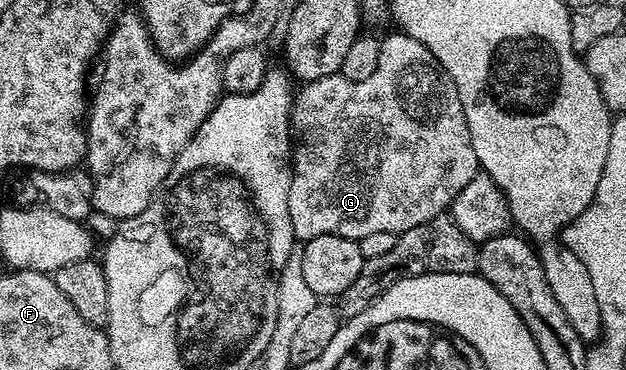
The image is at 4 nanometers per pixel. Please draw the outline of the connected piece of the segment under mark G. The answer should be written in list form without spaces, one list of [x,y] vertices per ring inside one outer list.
[[[403,33],[383,36],[380,39],[378,53],[378,69],[366,77],[366,81],[350,81],[339,73],[330,77],[315,79],[295,92],[292,101],[291,134],[294,136],[295,146],[292,148],[292,180],[290,181],[290,225],[292,235],[307,241],[323,235],[341,235],[347,239],[360,239],[370,233],[392,233],[401,235],[406,229],[414,229],[414,225],[422,225],[431,219],[439,219],[451,208],[453,199],[470,185],[470,181],[478,174],[478,164],[474,157],[473,146],[470,145],[470,131],[466,125],[466,115],[462,113],[462,103],[458,101],[458,93],[447,75],[440,70],[436,58],[430,51],[412,37]]]

